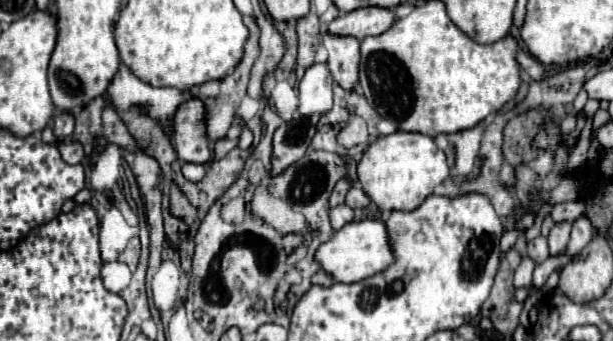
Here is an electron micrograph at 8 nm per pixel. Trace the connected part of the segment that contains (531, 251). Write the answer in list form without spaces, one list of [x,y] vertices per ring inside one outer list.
[[[539,235],[535,241],[529,241],[529,243],[527,243],[527,255],[529,255],[535,263],[543,263],[543,261],[549,257],[547,239]]]

